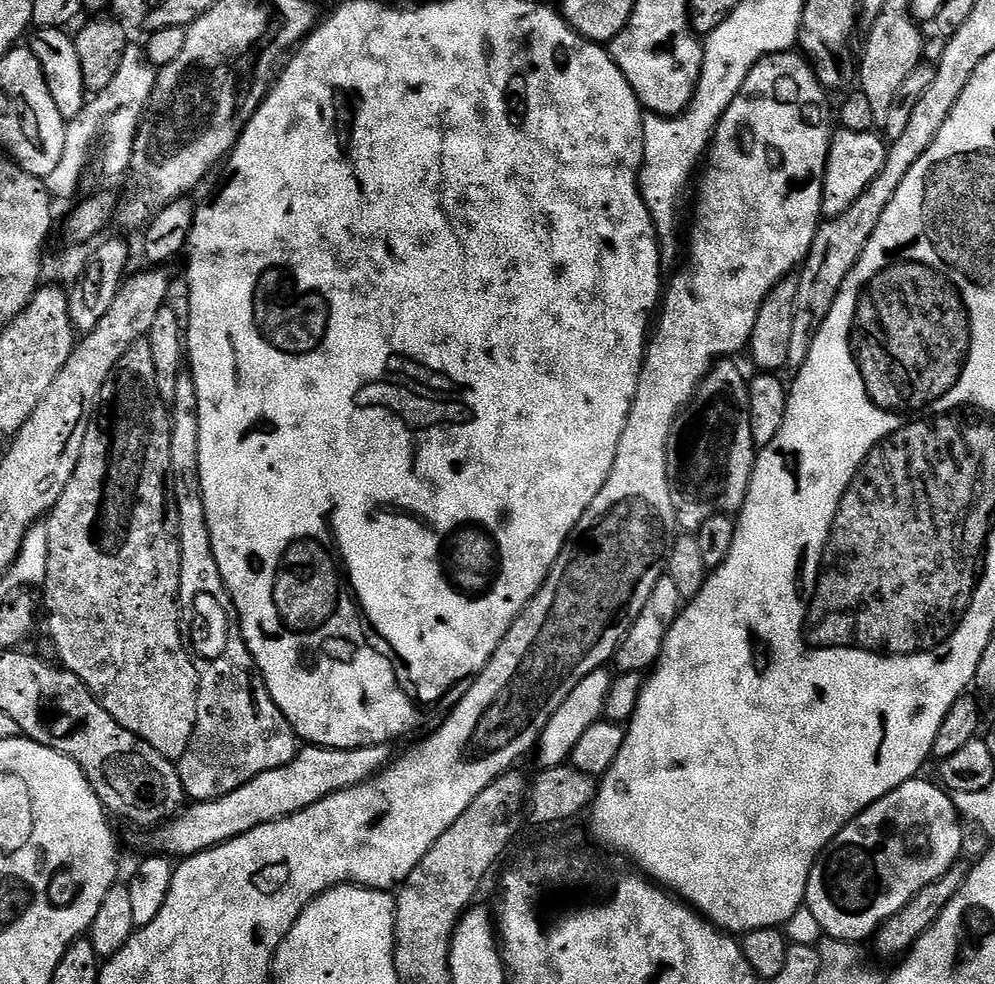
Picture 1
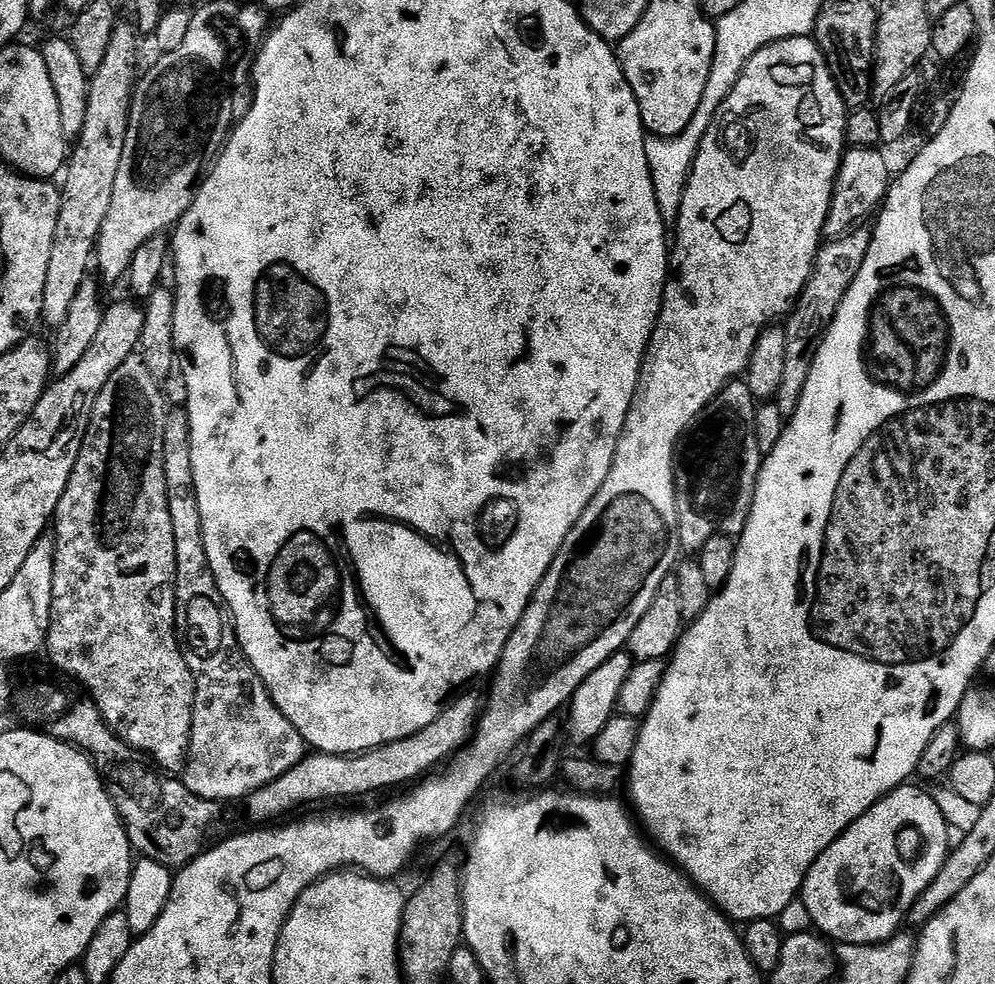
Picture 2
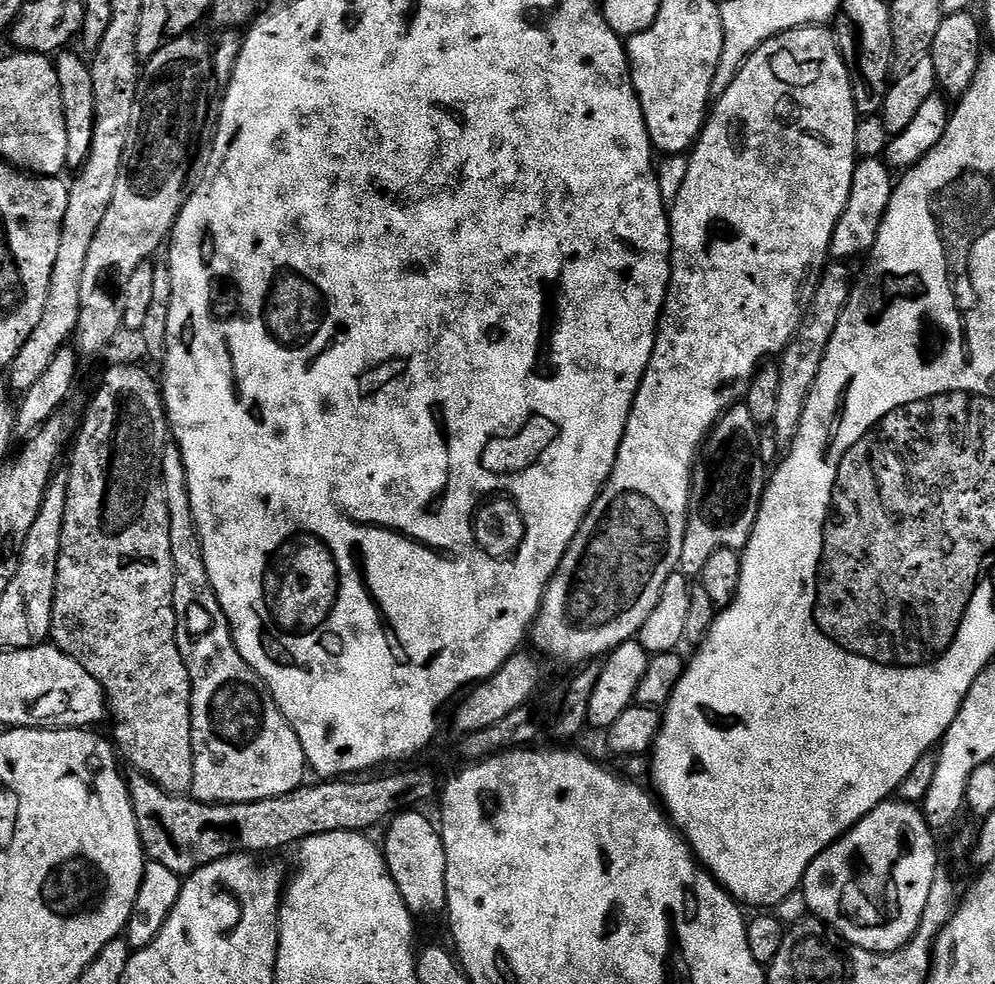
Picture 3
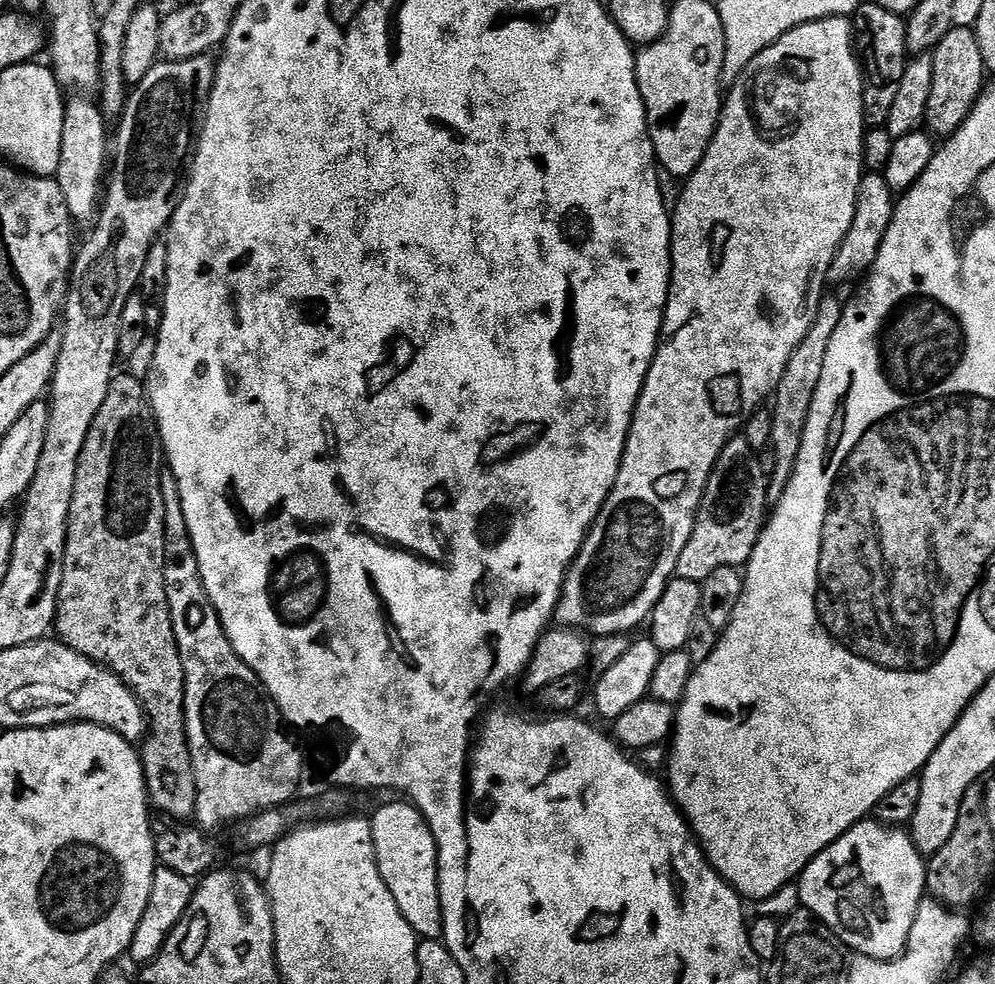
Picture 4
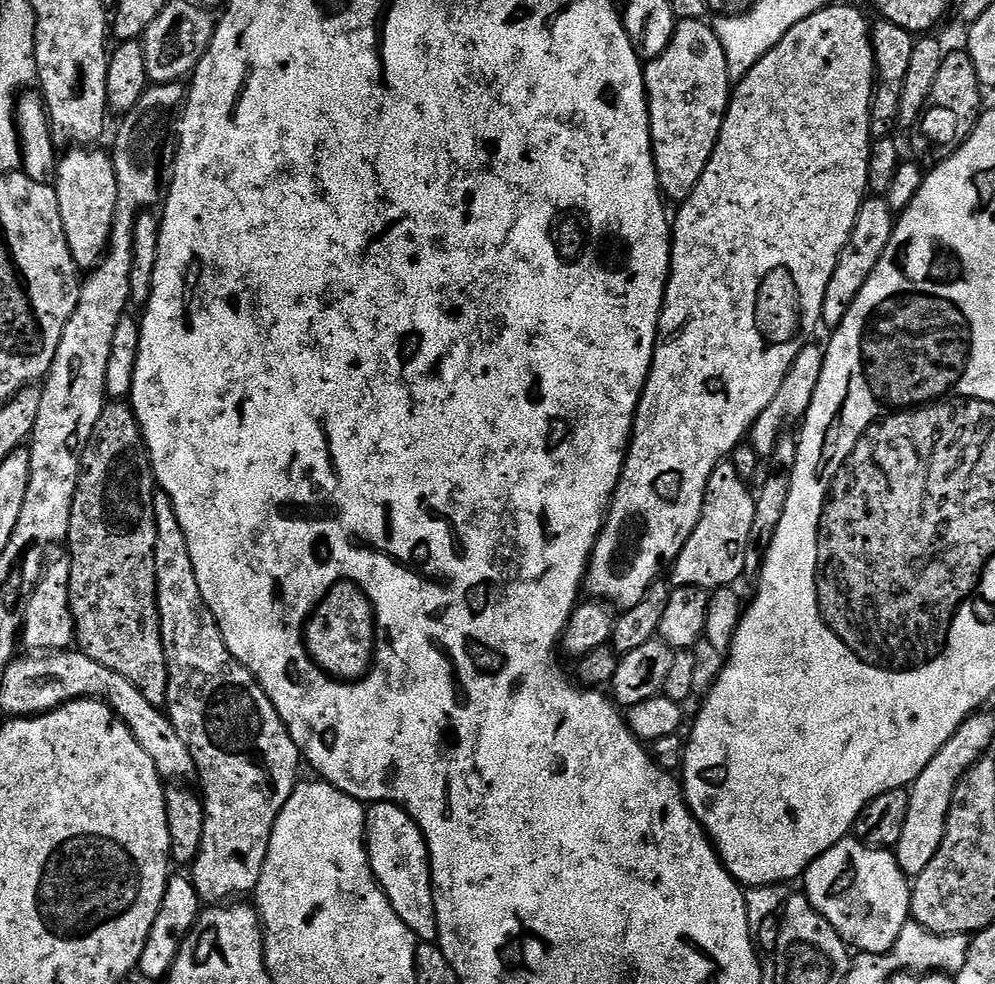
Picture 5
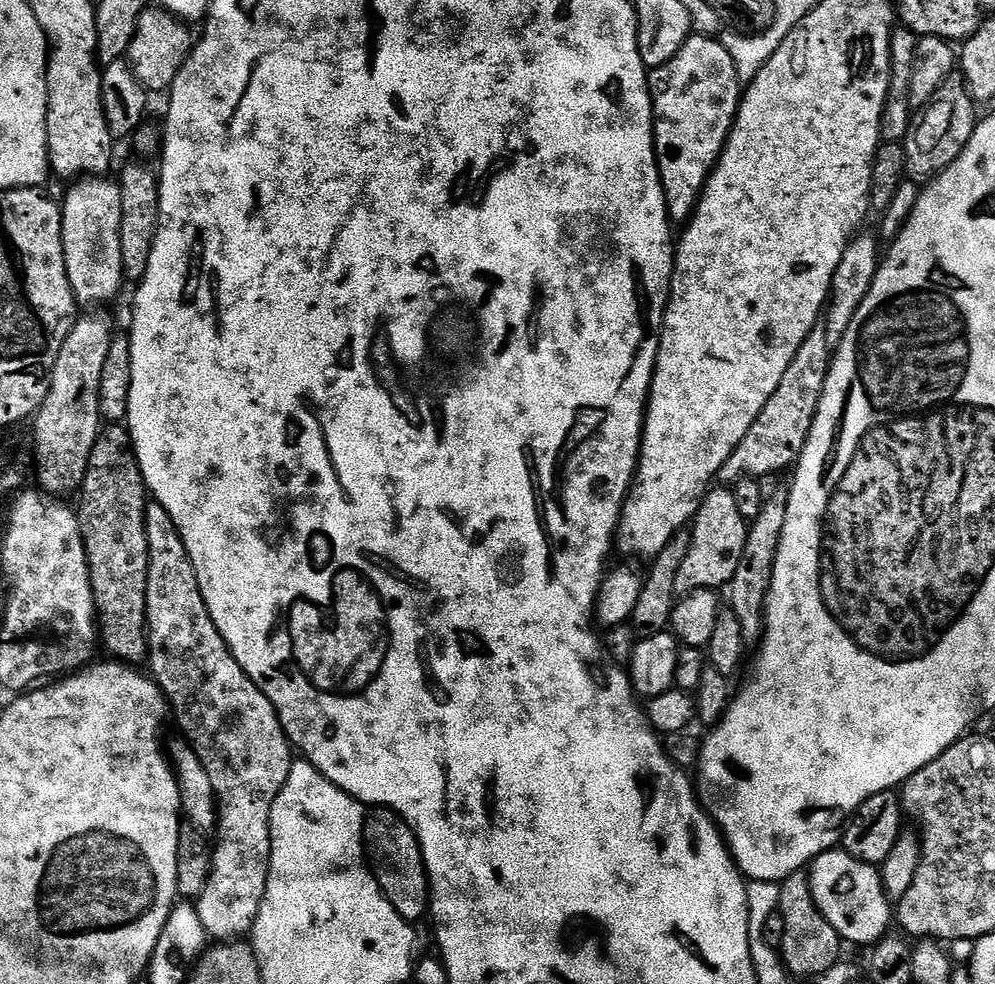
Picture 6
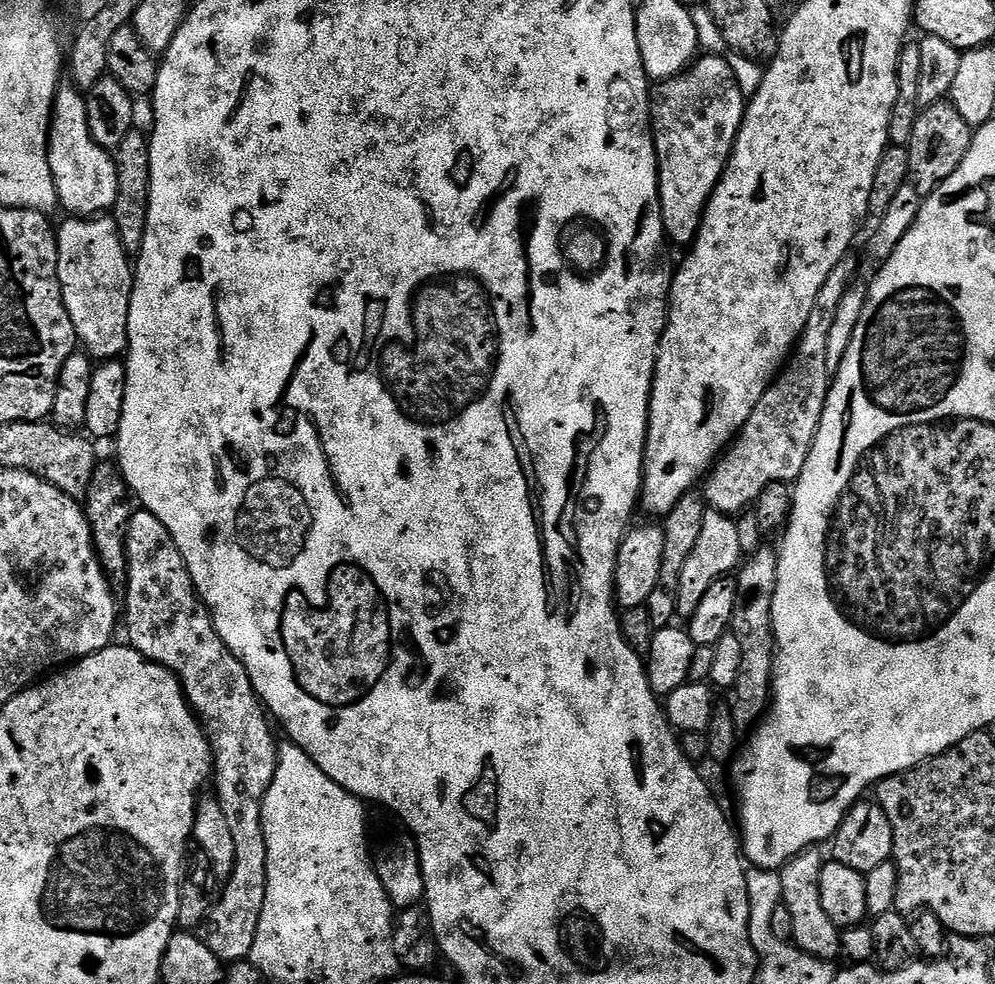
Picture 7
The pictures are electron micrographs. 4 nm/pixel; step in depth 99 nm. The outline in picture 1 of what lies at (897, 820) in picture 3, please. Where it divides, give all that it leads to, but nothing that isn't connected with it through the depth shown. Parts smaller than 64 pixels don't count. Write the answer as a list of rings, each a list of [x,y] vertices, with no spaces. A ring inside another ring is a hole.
[[[917,778],[890,790],[862,814],[858,814],[841,830],[814,862],[808,879],[807,911],[812,911],[825,937],[849,942],[864,942],[873,935],[886,918],[898,914],[922,886],[942,878],[950,866],[961,859],[964,832],[960,829],[962,817],[952,804],[952,796],[939,783]]]

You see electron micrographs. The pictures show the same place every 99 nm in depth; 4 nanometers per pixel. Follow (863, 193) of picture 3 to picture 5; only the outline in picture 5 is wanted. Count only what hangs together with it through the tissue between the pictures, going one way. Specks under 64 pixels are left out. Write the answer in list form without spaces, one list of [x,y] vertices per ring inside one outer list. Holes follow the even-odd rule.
[[[869,195],[860,204],[858,218],[854,218],[854,230],[850,230],[850,242],[846,242],[838,258],[838,266],[834,266],[834,274],[830,274],[830,286],[826,286],[826,298],[822,298],[820,319],[825,329],[828,327],[828,330],[835,330],[842,322],[842,318],[846,318],[850,306],[854,306],[858,290],[866,286],[870,274],[874,274],[874,266],[878,266],[886,246],[890,246],[896,221],[897,217],[885,197]]]

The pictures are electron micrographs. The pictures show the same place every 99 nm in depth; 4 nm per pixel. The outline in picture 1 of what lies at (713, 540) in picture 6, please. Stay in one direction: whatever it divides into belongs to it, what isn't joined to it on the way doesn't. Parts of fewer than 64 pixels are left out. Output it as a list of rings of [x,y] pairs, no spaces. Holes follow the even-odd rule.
[[[725,358],[716,361],[712,369],[704,376],[704,380],[696,388],[692,401],[688,403],[687,408],[682,413],[682,419],[679,421],[678,427],[672,431],[668,439],[668,485],[670,486],[670,502],[674,502],[674,514],[676,515],[676,523],[685,533],[694,534],[702,526],[702,522],[706,522],[715,516],[723,516],[725,514],[739,513],[744,507],[744,499],[748,493],[750,486],[750,478],[752,471],[756,465],[757,446],[754,442],[754,434],[750,434],[750,398],[748,397],[748,380],[742,369],[736,365],[737,361],[732,358]]]

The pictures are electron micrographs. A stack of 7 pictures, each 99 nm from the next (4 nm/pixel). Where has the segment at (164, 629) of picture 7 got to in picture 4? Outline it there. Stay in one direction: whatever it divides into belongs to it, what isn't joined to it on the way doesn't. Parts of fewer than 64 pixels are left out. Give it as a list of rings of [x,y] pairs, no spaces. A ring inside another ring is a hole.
[[[170,470],[161,471],[160,481],[164,503],[166,598],[170,606],[174,638],[178,642],[178,650],[182,658],[182,670],[186,682],[184,695],[186,734],[190,746],[190,758],[194,762],[194,778],[198,786],[198,806],[194,820],[205,833],[212,834],[215,833],[215,828],[226,827],[227,829],[229,826],[235,826],[241,820],[248,820],[268,808],[283,808],[297,795],[295,792],[300,784],[300,775],[304,772],[304,760],[300,757],[295,742],[288,737],[289,729],[280,711],[277,710],[276,703],[265,692],[256,672],[250,666],[246,666],[246,662],[242,662],[242,658],[233,650],[230,638],[220,621],[220,615],[214,610],[206,594],[202,574],[198,570],[198,554],[194,554],[194,542],[186,526],[186,514],[182,514],[182,498],[174,474]],[[188,606],[204,608],[208,622],[204,622],[204,626],[198,624],[192,626],[188,622]]]

